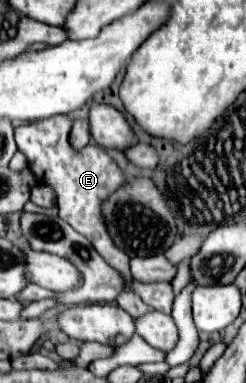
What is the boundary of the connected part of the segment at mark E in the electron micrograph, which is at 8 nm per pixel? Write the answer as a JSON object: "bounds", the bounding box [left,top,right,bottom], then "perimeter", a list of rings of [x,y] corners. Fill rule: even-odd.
{"bounds":[16,116,130,280],"perimeter":[[[56,116],[40,122],[30,122],[22,124],[16,128],[16,144],[18,148],[26,154],[30,170],[36,174],[40,184],[48,184],[56,190],[56,206],[60,210],[60,218],[66,220],[76,232],[84,234],[96,252],[110,264],[114,266],[126,280],[130,280],[130,270],[128,270],[128,256],[114,246],[114,242],[108,238],[106,226],[100,216],[100,202],[110,196],[114,190],[118,190],[126,176],[122,170],[114,164],[114,160],[100,150],[98,146],[86,146],[80,152],[76,152],[70,146],[68,134],[70,134],[72,122],[66,116]]]}

